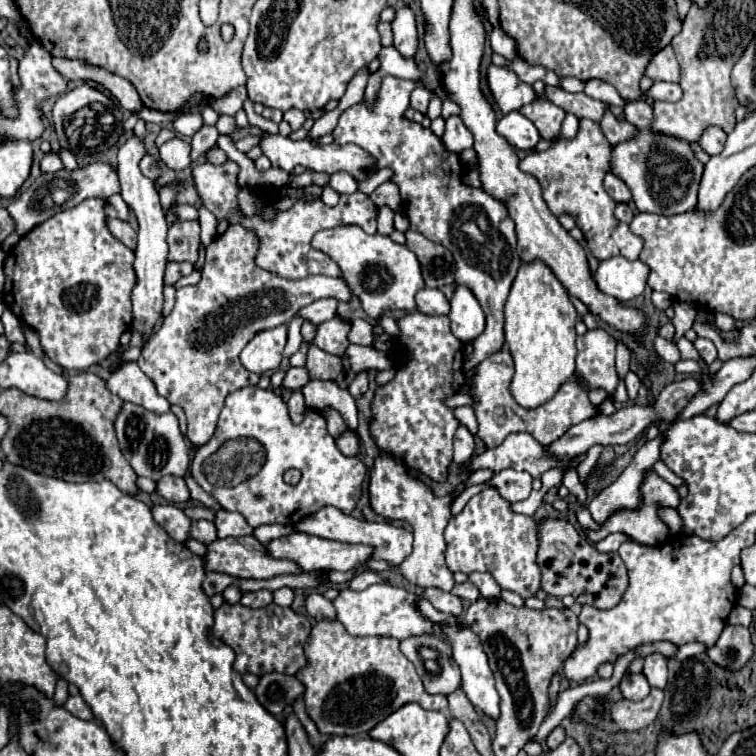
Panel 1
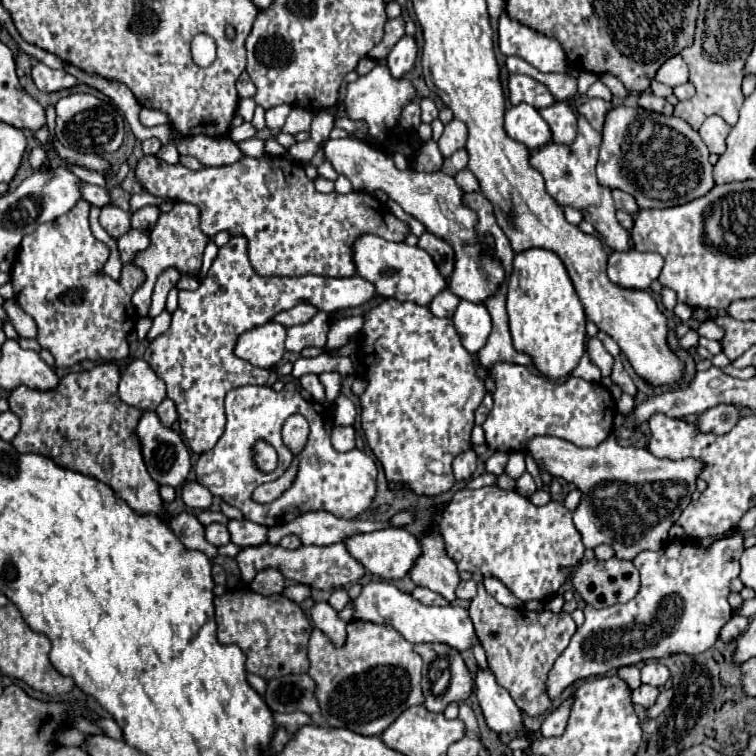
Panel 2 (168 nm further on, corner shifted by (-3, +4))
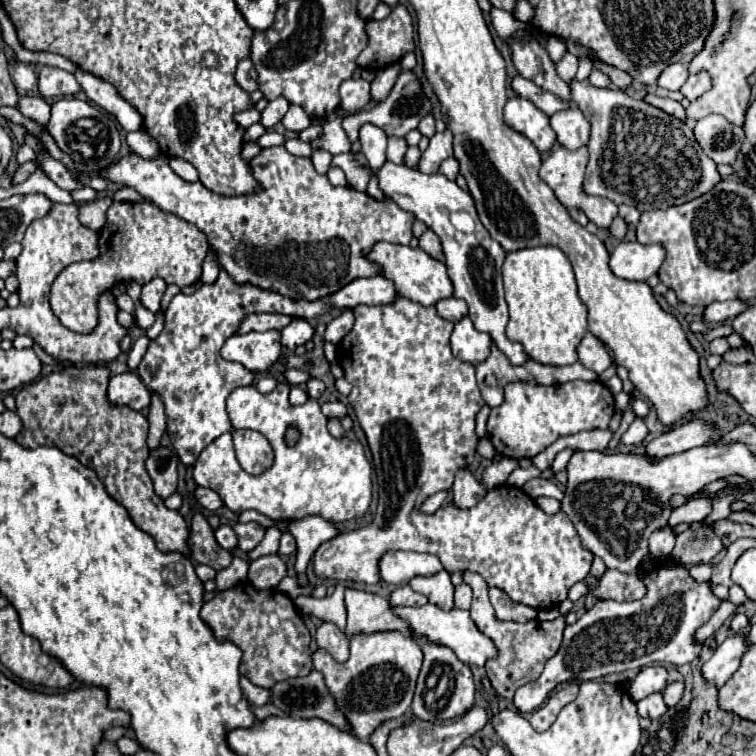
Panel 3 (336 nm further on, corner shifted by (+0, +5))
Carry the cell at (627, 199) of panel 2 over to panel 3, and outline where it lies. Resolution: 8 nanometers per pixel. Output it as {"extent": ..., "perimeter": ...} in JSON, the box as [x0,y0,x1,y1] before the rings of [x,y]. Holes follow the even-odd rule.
{"extent":[618,204,640,224],"perimeter":[[[620,204],[620,206],[618,206],[618,214],[626,220],[626,224],[636,224],[636,222],[640,220],[640,212],[638,212],[634,206]]]}

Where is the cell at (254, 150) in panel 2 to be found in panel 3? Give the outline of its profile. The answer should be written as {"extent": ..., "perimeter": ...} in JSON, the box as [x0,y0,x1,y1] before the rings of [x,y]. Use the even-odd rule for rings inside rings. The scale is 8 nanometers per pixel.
{"extent":[256,132,284,148],"perimeter":[[[266,132],[266,134],[262,134],[262,136],[256,140],[256,144],[258,144],[260,148],[280,146],[280,144],[284,144],[284,138],[282,138],[278,132]]]}

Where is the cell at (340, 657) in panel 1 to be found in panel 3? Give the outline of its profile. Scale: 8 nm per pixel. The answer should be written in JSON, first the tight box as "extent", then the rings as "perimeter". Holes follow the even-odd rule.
{"extent":[312,630,422,740],"perimeter":[[[398,630],[354,634],[350,640],[350,658],[342,664],[322,648],[312,652],[314,668],[324,674],[326,688],[332,694],[336,708],[344,714],[352,734],[360,740],[368,740],[388,718],[400,718],[410,710],[418,670],[422,666],[420,658],[420,644]]]}

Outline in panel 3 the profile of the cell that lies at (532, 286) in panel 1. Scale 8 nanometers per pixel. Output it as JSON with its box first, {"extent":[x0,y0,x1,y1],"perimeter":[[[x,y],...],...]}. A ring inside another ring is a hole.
{"extent":[502,246,588,366],"perimeter":[[[536,246],[506,254],[502,266],[506,302],[510,308],[510,322],[506,328],[512,342],[520,342],[524,352],[540,362],[552,366],[574,364],[576,346],[588,332],[586,306],[578,298],[572,264],[556,246]]]}

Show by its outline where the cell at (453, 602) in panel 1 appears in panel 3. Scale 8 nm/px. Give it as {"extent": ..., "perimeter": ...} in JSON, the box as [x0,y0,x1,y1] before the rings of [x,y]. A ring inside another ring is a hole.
{"extent":[390,584,428,606],"perimeter":[[[404,584],[390,594],[390,602],[394,606],[424,606],[428,604],[428,598],[424,598],[424,594],[418,594],[408,584]]]}

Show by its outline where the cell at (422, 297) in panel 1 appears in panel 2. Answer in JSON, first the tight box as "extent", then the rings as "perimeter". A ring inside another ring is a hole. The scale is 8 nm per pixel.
{"extent":[429,289,461,317],"perimeter":[[[443,289],[443,291],[431,301],[429,309],[431,309],[431,313],[433,313],[435,317],[453,317],[459,301],[461,301],[461,299],[459,299],[457,295],[453,295],[449,289]]]}

